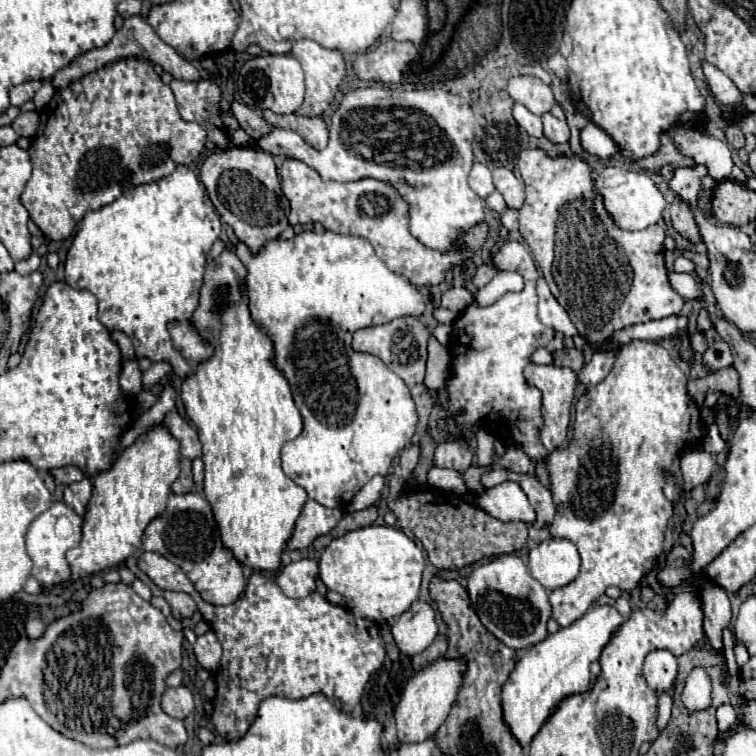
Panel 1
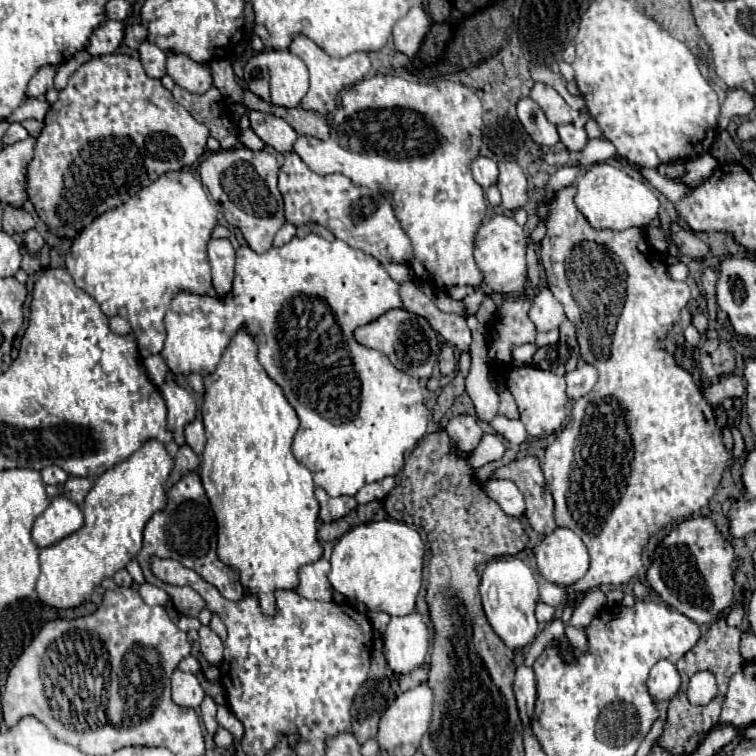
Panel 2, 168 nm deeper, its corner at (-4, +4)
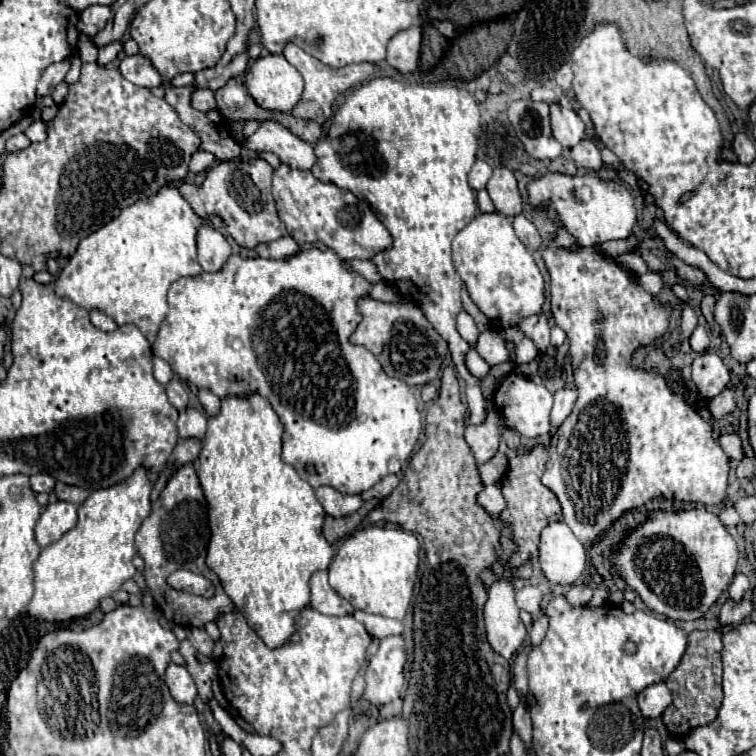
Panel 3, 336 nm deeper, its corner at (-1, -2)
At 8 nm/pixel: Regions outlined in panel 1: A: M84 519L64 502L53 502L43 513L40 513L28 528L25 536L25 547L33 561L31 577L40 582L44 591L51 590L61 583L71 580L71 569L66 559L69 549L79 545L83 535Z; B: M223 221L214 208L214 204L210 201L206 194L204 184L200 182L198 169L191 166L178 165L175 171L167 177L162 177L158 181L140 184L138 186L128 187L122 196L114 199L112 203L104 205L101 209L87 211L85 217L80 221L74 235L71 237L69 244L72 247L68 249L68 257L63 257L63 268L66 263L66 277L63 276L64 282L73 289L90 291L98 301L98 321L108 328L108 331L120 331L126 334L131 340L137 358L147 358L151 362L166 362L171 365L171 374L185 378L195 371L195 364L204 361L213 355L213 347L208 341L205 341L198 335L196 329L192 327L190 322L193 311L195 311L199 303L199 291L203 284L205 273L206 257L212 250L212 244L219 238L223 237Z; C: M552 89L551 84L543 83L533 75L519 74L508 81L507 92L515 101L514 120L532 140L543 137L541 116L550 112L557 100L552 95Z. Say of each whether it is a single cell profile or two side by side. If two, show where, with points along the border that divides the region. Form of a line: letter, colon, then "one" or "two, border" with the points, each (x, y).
A: one
B: two, border (189, 321), (174, 321), (168, 327), (168, 330), (173, 346), (193, 365)
C: two, border (515, 103), (520, 102), (540, 116)

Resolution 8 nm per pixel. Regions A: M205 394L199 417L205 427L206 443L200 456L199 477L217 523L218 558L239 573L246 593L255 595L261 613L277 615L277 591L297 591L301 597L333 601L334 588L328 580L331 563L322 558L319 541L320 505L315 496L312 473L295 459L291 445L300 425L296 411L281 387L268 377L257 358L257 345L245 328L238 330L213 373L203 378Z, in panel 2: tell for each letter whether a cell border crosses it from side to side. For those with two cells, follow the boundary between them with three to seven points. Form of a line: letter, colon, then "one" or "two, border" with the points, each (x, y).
A: two, border (321, 558), (305, 564), (298, 571), (299, 582), (297, 590)

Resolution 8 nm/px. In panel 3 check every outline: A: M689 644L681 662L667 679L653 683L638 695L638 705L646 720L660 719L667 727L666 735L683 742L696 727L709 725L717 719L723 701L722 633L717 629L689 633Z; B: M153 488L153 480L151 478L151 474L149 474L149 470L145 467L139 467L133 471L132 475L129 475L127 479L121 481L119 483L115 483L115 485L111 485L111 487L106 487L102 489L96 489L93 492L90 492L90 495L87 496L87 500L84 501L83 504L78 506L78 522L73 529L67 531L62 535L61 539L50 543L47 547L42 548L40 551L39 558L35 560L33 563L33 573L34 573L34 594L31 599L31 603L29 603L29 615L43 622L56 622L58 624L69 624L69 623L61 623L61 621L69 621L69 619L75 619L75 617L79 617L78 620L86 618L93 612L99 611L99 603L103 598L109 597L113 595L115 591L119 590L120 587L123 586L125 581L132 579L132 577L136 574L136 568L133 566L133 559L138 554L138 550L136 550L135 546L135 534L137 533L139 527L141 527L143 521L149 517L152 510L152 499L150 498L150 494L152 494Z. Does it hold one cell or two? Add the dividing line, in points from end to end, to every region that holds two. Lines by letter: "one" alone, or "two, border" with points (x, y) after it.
A: two, border (664, 679), (664, 682), (670, 688), (671, 702), (661, 714), (660, 719)
B: one

